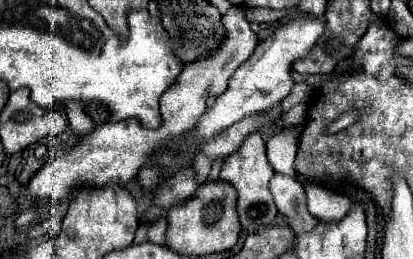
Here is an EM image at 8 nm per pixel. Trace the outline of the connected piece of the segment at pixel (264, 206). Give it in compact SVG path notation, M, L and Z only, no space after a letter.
M258 133L248 135L248 139L244 139L244 143L238 149L238 157L240 159L226 159L224 161L222 171L220 171L220 179L232 183L238 191L238 215L240 215L242 227L248 231L256 231L260 227L268 227L278 215L272 193L268 189L268 183L274 175L274 169L266 159L264 137Z

